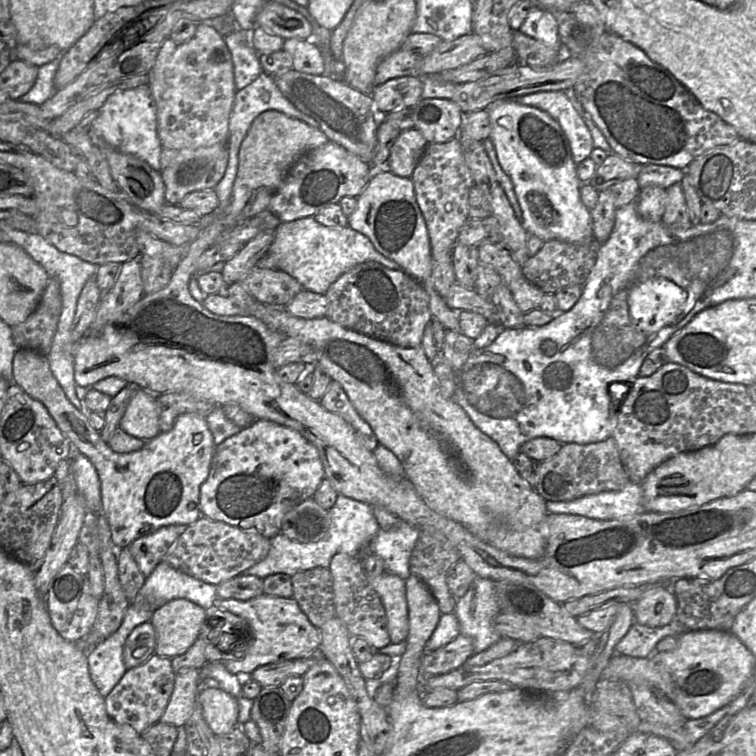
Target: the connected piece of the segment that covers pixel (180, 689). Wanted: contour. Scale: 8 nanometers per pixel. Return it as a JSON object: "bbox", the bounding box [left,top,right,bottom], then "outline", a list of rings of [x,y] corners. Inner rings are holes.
{"bbox":[159,668,200,727],"outline":[[[184,668],[175,673],[174,689],[159,722],[183,727],[197,704],[200,673]]]}

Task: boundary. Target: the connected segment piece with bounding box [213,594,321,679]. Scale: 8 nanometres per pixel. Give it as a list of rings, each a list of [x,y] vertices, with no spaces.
[[[262,594],[246,601],[216,598],[213,605],[240,616],[247,623],[247,628],[244,628],[247,635],[247,652],[243,653],[243,657],[222,662],[229,672],[243,679],[266,664],[308,657],[320,646],[320,629],[310,622],[293,597]]]

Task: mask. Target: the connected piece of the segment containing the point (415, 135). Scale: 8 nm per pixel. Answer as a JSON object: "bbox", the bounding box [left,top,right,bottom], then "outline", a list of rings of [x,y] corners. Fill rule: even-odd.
{"bbox":[386,129,427,178],"outline":[[[418,129],[401,130],[391,148],[386,168],[397,176],[410,178],[427,145]]]}

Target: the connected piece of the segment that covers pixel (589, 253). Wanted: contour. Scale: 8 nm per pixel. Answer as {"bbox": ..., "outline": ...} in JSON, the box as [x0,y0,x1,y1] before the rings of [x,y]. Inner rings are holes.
{"bbox":[521,236,600,294],"outline":[[[594,236],[579,242],[553,239],[545,241],[537,254],[530,256],[521,266],[524,278],[544,293],[555,294],[563,287],[584,285],[596,263],[600,243]]]}

